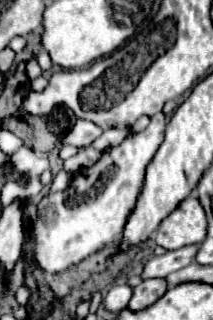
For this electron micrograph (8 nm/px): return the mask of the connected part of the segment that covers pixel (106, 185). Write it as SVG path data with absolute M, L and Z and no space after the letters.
M164 112L154 114L146 130L128 134L118 146L104 150L92 168L80 170L78 178L66 190L40 200L34 220L34 244L36 262L46 274L58 274L122 236L142 190L146 166L164 140L164 128Z

